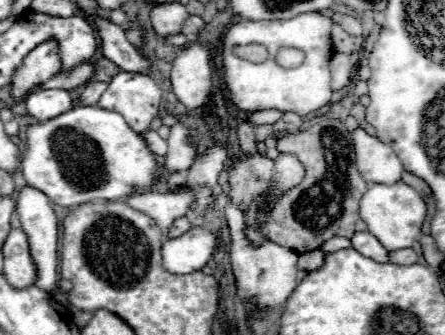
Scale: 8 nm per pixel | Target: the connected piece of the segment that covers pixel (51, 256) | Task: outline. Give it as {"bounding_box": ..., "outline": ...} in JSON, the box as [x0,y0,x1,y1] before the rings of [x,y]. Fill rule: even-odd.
{"bounding_box":[17,186,69,306],"outline":[[[31,186],[23,188],[19,198],[17,198],[17,216],[21,220],[21,230],[29,238],[29,252],[31,252],[33,264],[37,266],[37,282],[35,282],[35,286],[39,286],[45,292],[53,294],[53,298],[57,302],[69,306],[67,296],[57,290],[57,272],[55,270],[57,270],[57,232],[59,232],[59,226],[57,226],[57,216],[55,216],[55,212],[51,208],[49,198],[43,192],[39,192],[39,190],[31,188]]]}

